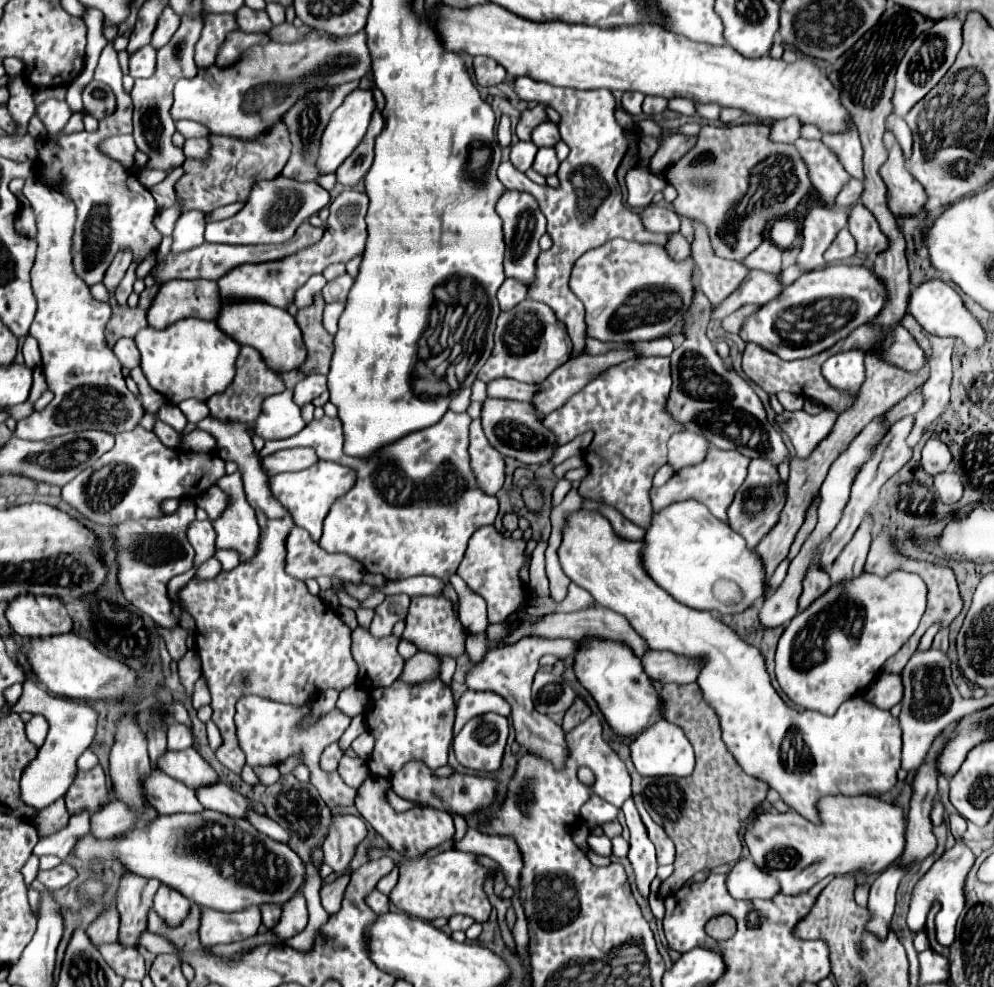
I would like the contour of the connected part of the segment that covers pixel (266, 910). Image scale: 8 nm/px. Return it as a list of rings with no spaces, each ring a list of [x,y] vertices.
[[[265,904],[261,906],[261,916],[263,916],[263,924],[265,928],[275,928],[275,924],[279,922],[279,916],[281,916],[281,906],[275,906],[275,904]]]

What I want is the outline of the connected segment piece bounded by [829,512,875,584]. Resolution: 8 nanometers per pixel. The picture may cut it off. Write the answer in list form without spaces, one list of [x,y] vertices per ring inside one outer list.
[[[869,512],[865,516],[863,524],[859,526],[859,530],[855,532],[853,540],[849,542],[849,546],[843,548],[839,558],[829,568],[829,576],[831,576],[833,584],[841,584],[843,580],[849,580],[851,576],[857,576],[863,570],[863,564],[867,560],[867,552],[869,552],[869,546],[871,546],[873,526],[875,526],[875,518]]]

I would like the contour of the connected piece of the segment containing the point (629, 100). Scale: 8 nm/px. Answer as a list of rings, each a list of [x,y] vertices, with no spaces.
[[[625,92],[623,98],[621,98],[621,106],[623,106],[623,110],[627,110],[629,114],[639,116],[639,114],[643,112],[643,110],[641,110],[643,98],[645,98],[645,96],[639,96],[639,92]]]

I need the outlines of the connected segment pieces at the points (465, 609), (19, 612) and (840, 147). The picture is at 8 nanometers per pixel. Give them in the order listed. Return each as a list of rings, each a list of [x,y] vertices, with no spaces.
[[[457,574],[451,578],[453,588],[459,594],[459,604],[457,604],[457,614],[459,622],[463,628],[471,634],[481,634],[487,628],[487,610],[485,610],[485,600],[475,594]]]
[[[19,596],[9,602],[5,616],[11,628],[27,640],[73,632],[73,620],[57,598]]]
[[[855,128],[845,134],[823,134],[823,144],[835,152],[843,168],[857,180],[865,180],[863,174],[863,148]]]

